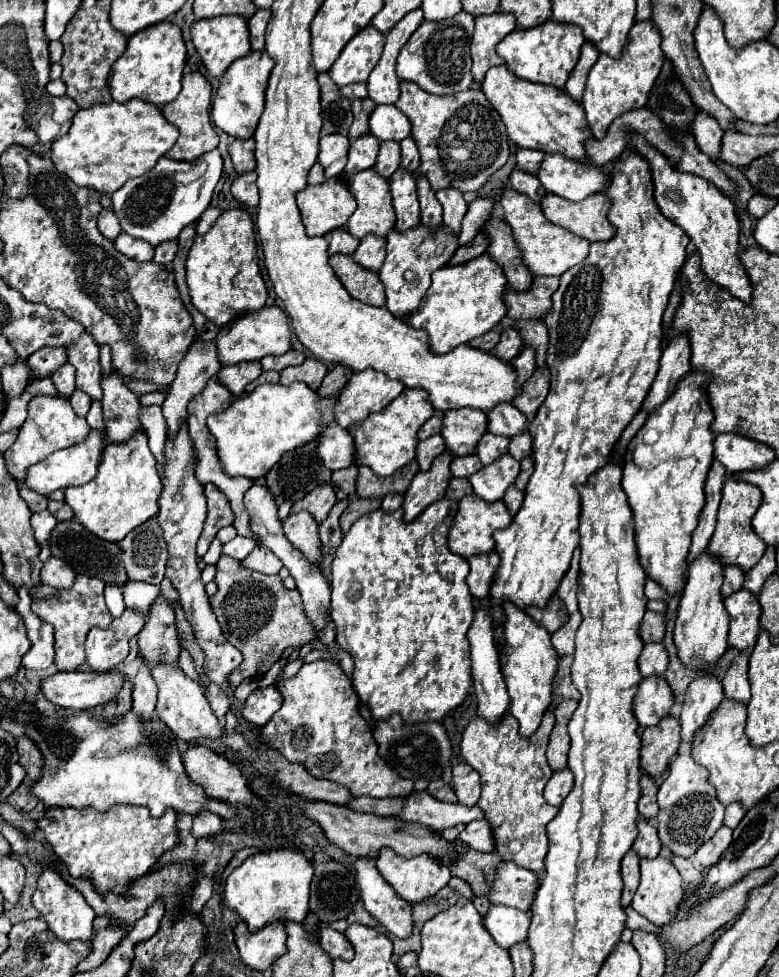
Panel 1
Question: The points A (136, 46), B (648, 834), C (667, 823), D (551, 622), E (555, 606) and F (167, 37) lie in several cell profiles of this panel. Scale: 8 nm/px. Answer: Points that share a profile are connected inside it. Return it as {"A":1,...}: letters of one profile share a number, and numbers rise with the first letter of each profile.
{"A":1,"B":2,"C":3,"D":4,"E":4,"F":1}

